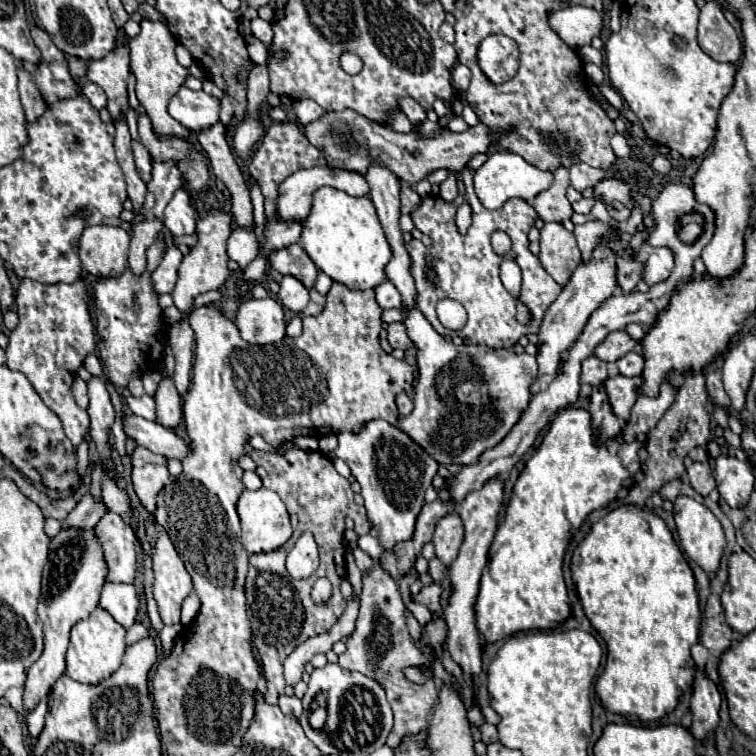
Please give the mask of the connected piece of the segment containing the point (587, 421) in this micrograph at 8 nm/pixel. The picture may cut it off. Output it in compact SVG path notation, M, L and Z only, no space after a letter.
M563 409L551 423L541 447L527 461L523 473L519 475L511 501L505 511L505 521L499 525L495 539L489 549L489 561L483 569L479 595L475 601L475 625L485 643L493 643L515 635L517 631L531 629L557 629L571 615L567 599L567 587L563 581L563 555L569 547L573 531L578 530L587 515L595 509L605 507L617 497L623 481L641 469L639 461L639 441L623 443L619 439L605 441L597 447L591 429L591 415L585 409Z

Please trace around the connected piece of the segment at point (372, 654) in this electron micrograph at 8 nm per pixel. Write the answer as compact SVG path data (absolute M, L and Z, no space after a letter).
M375 569L363 575L363 595L361 595L361 611L357 617L357 627L347 637L347 651L339 655L339 665L343 665L343 669L369 675L383 685L383 689L387 691L387 701L391 703L391 709L395 713L393 733L397 737L423 731L429 725L429 717L437 701L437 687L433 681L433 673L427 671L425 685L409 683L401 673L401 669L407 665L423 665L423 667L431 665L429 657L421 649L417 649L417 645L409 637L403 611L405 611L405 603L401 599L399 585L395 579L387 577L383 569Z

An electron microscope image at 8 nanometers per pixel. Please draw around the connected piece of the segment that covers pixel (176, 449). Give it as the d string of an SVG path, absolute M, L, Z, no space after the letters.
M127 413L125 417L125 433L127 437L133 437L137 445L163 455L165 459L181 461L183 457L187 457L187 453L191 453L191 443L179 437L173 429L167 429L157 421L147 421L133 413Z

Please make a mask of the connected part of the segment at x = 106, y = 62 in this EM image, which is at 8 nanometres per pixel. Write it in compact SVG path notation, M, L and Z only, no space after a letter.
M119 47L99 61L89 61L89 71L83 81L93 81L103 87L107 95L107 109L113 121L127 107L127 79L129 79L129 49Z

